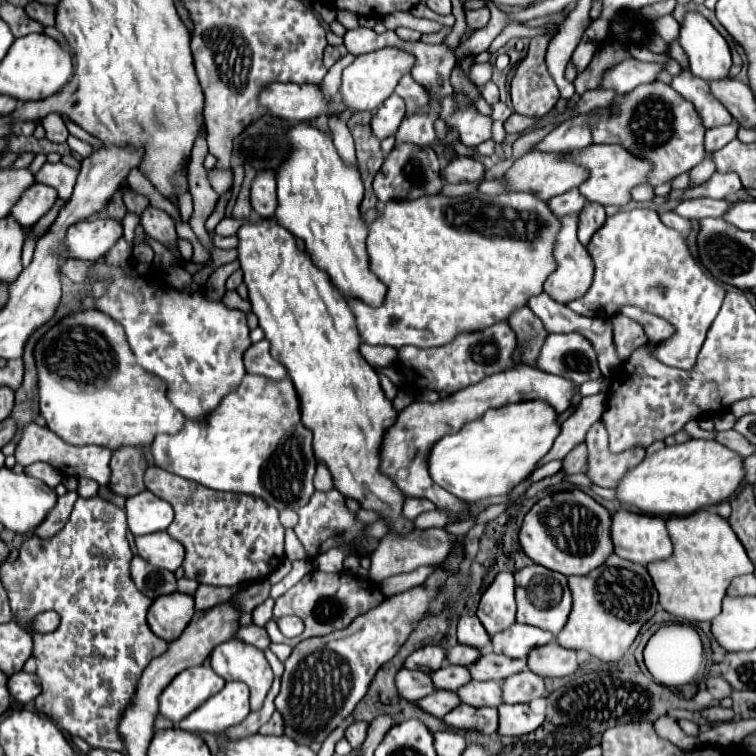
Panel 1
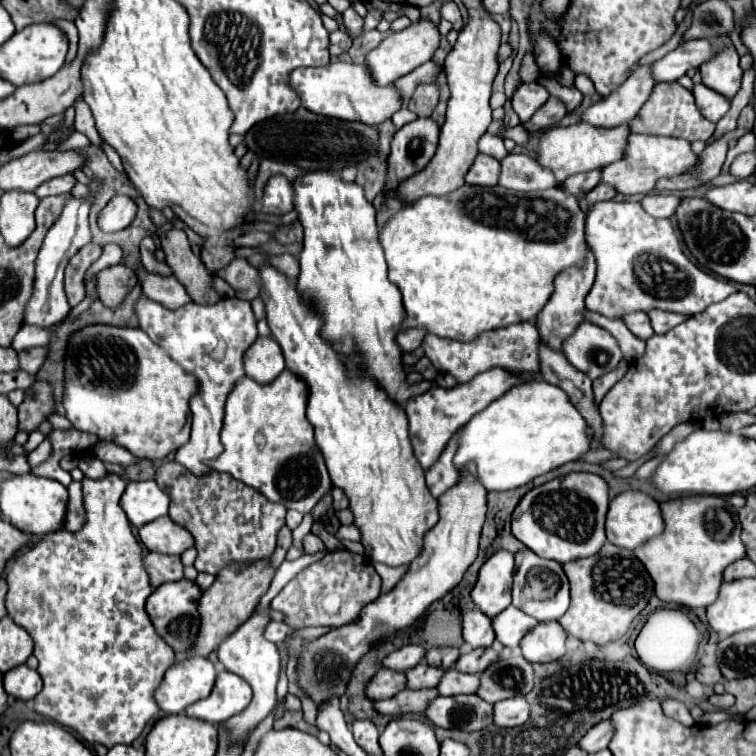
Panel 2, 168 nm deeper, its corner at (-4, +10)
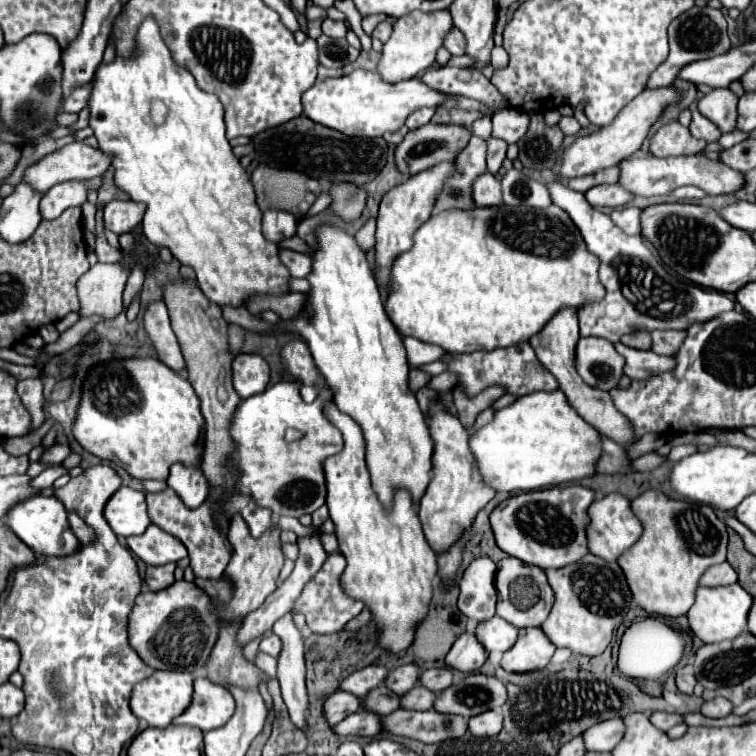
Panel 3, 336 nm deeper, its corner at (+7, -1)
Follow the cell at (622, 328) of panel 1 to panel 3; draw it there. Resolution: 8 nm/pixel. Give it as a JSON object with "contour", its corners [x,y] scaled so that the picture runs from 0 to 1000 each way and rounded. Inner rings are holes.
{"contour":[[[841,438],[841,440],[823,446],[823,454],[831,459],[839,459],[839,462],[860,462],[862,459],[860,451],[862,451],[860,440],[854,440],[854,438]]]}

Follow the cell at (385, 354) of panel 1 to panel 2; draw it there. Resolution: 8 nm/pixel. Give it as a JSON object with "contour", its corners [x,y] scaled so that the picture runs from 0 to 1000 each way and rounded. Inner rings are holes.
{"contour":[[[552,434],[552,437],[536,437],[536,439],[528,439],[528,442],[525,442],[525,458],[530,460],[533,468],[546,466],[546,463],[552,463],[552,460],[557,458],[560,444],[562,444],[562,439],[554,437],[554,434]]]}

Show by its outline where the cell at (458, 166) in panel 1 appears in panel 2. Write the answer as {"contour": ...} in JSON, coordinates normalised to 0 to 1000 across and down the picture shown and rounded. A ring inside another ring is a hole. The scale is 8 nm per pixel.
{"contour":[[[631,204],[620,228],[615,230],[615,241],[634,246],[655,246],[657,230],[660,230],[660,212],[644,204]]]}

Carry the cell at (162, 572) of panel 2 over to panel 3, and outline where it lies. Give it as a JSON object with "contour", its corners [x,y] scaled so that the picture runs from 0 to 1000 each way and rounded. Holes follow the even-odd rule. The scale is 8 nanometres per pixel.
{"contour":[[[220,745],[220,747],[212,747],[212,750],[196,750],[193,766],[190,766],[196,779],[212,782],[212,779],[220,779],[222,774],[228,774],[230,753],[233,753],[233,745]]]}

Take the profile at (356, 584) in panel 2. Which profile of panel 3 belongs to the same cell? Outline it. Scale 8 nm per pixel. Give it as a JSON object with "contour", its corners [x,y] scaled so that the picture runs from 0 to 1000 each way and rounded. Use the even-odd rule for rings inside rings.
{"contour":[[[452,731],[434,734],[426,753],[418,758],[418,763],[410,771],[405,771],[397,792],[389,800],[389,808],[397,808],[405,813],[405,824],[415,837],[447,837],[455,832],[455,827],[463,819],[474,816],[476,808],[481,806],[481,798],[463,792],[450,776],[450,761],[455,750],[458,750],[458,739]]]}

